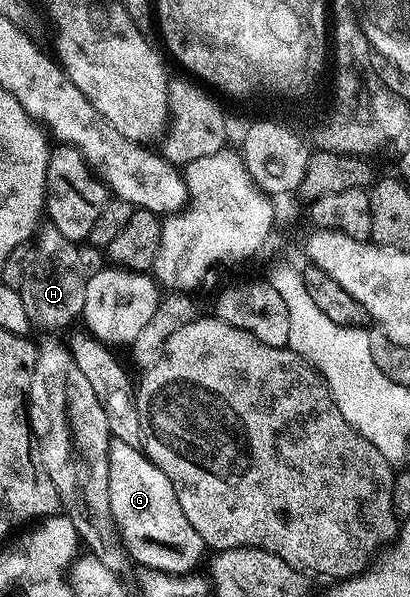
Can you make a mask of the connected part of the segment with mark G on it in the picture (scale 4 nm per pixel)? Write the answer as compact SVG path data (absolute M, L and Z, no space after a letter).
M111 440L108 455L108 490L117 533L122 537L135 566L143 565L146 571L173 575L193 574L198 569L197 565L201 563L202 556L204 556L203 561L207 556L208 547L204 539L196 535L196 527L192 527L192 523L184 519L184 513L180 511L180 503L176 499L168 475L164 475L164 471L160 471L156 463L149 461L139 446Z

